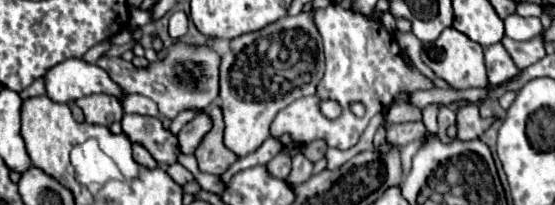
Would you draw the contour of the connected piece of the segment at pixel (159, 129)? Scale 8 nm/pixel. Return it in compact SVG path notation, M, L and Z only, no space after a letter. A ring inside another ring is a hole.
M124 115L122 131L130 137L132 143L144 145L148 153L158 163L174 163L178 157L178 139L162 127L158 117L142 117L142 115Z

